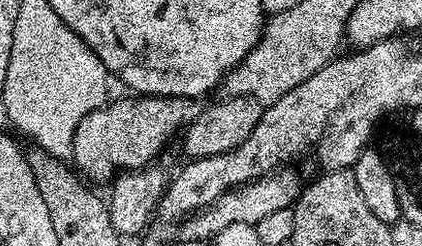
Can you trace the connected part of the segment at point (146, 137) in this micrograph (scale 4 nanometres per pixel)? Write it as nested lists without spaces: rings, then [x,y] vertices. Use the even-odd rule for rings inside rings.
[[[128,97],[121,98],[118,102],[110,101],[100,106],[98,110],[92,110],[77,125],[73,137],[71,160],[90,183],[109,184],[124,171],[140,170],[150,165],[156,159],[153,157],[176,134],[178,137],[189,123],[194,122],[203,109],[200,98]]]

